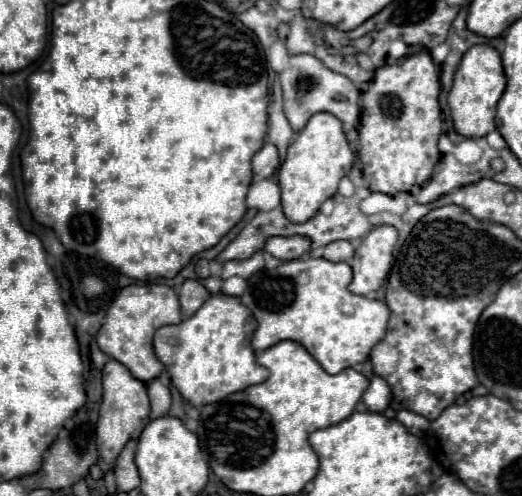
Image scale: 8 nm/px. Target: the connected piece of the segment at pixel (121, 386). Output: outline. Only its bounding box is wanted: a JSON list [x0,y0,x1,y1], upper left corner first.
[96,360,150,472]

